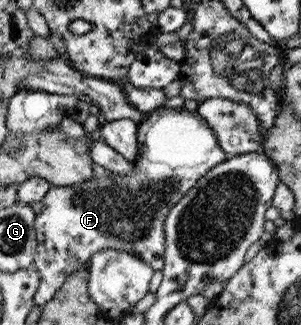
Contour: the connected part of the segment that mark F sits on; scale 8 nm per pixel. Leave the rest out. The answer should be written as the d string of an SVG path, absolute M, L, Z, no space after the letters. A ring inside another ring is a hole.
M163 106L150 111L144 119L136 132L138 153L133 162L134 169L128 175L117 174L114 179L93 177L76 185L51 186L43 200L27 204L36 214L38 245L33 263L40 274L40 283L34 294L35 305L49 302L70 274L86 266L94 254L106 248L127 250L140 256L154 271L161 271L164 265L166 215L206 172L228 158L214 131L203 118L199 118L197 110L190 112L184 106L177 109Z

